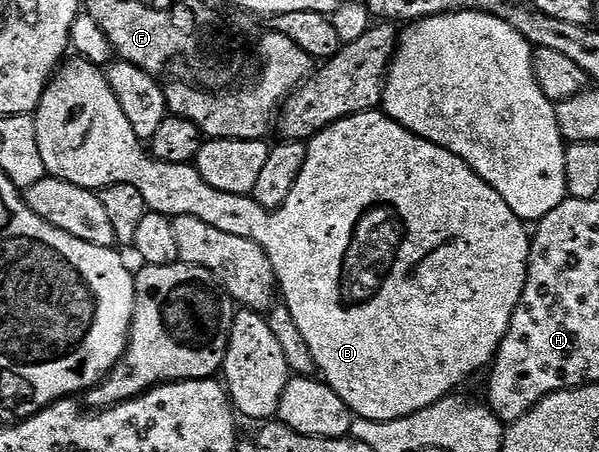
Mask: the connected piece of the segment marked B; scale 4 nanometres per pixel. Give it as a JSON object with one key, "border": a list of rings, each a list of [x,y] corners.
{"border":[[[67,59],[55,71],[50,83],[46,85],[42,101],[34,116],[36,142],[40,142],[40,158],[44,158],[47,173],[64,182],[72,182],[76,186],[91,190],[101,190],[113,184],[136,186],[136,190],[140,190],[140,195],[144,197],[149,211],[159,212],[161,216],[171,218],[176,216],[200,218],[200,222],[208,222],[208,226],[216,226],[216,230],[224,230],[224,234],[236,234],[240,238],[256,241],[272,262],[274,277],[278,279],[277,291],[287,310],[291,312],[296,326],[300,328],[301,334],[304,334],[304,342],[312,352],[321,379],[325,380],[332,390],[336,390],[340,398],[344,398],[344,402],[355,417],[379,421],[416,414],[426,407],[432,407],[434,403],[440,402],[455,390],[461,389],[458,387],[469,376],[476,375],[482,367],[485,369],[497,356],[500,342],[504,342],[504,334],[508,334],[512,314],[516,314],[516,306],[524,294],[531,239],[524,234],[524,221],[510,209],[508,202],[504,202],[504,198],[496,194],[496,190],[492,190],[492,186],[488,186],[488,182],[484,182],[484,178],[476,175],[456,154],[412,134],[404,126],[396,123],[391,116],[387,116],[385,111],[361,112],[328,126],[319,136],[312,137],[306,144],[304,170],[300,170],[300,178],[296,178],[292,186],[292,194],[288,194],[284,206],[269,212],[254,201],[253,195],[228,194],[224,190],[216,190],[216,186],[208,186],[208,182],[200,178],[198,169],[193,163],[173,164],[155,160],[144,147],[143,141],[139,140],[132,130],[124,110],[120,110],[120,102],[108,86],[105,71],[99,65],[90,64],[87,60],[73,59]]]}

